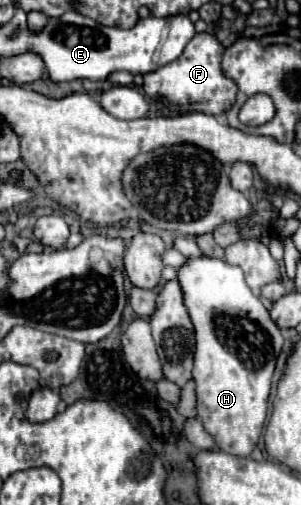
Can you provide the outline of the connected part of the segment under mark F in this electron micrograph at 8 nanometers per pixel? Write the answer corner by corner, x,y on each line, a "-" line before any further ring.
211,31
197,33
185,47
183,55
175,59
173,63
159,67
153,73
145,75
143,91
147,97
163,97
171,105
189,105
189,103
207,103
209,115
221,115
235,103
237,97
237,85
231,81
223,69
221,69
221,57
225,47
217,41
217,37

